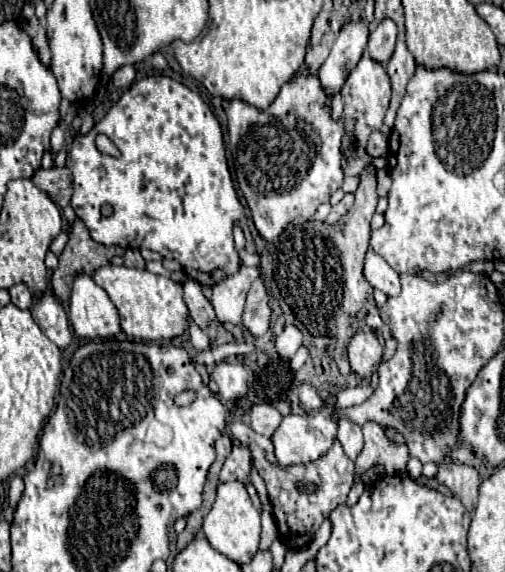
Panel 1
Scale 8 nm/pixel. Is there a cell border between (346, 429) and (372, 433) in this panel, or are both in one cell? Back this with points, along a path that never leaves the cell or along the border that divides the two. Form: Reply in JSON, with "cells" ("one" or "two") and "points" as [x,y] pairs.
{"cells":"two","points":[[355,461],[358,459],[358,456],[362,453],[364,447],[361,425]]}

